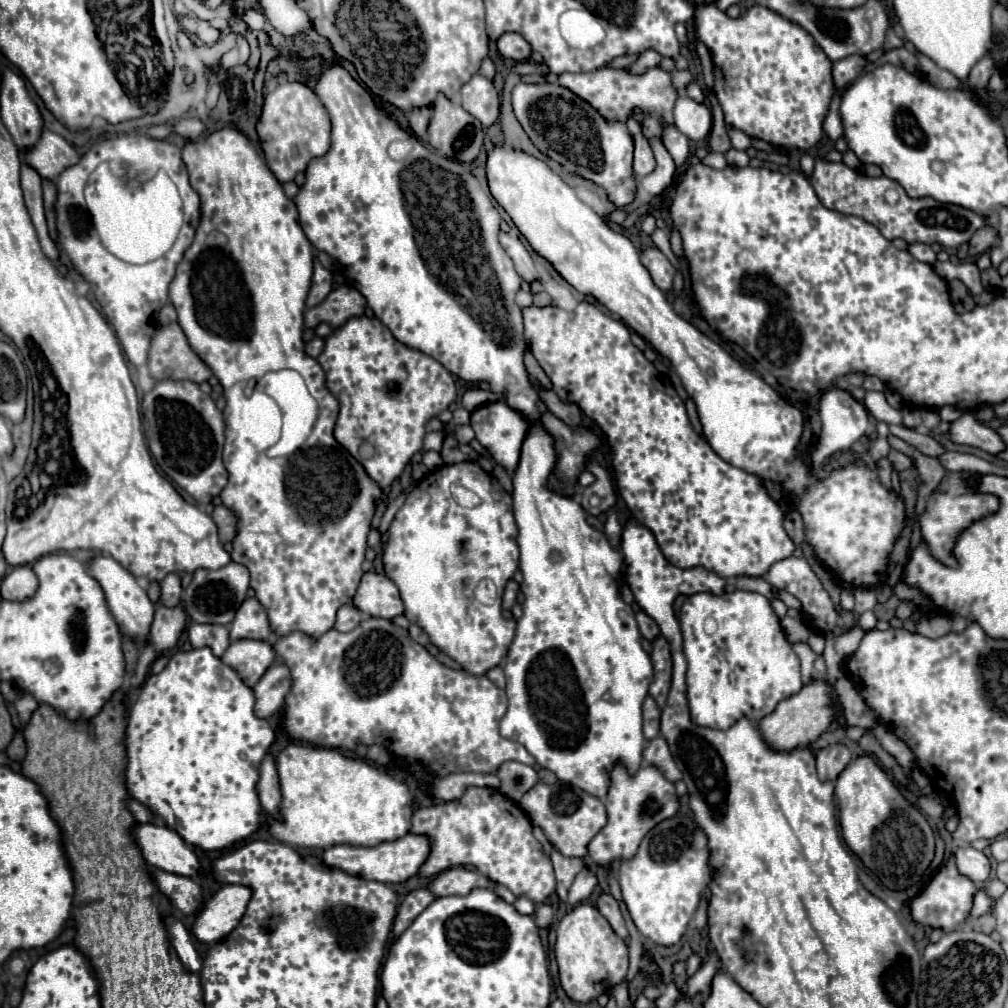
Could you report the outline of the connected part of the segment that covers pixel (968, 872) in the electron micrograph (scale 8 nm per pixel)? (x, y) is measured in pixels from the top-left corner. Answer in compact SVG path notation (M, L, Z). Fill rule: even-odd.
M958 848L956 856L956 868L960 870L960 874L964 874L966 878L972 878L972 882L980 884L986 882L990 876L990 860L974 850L974 848Z

